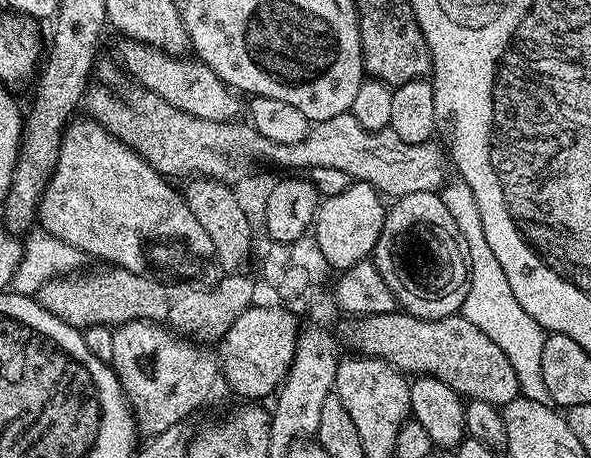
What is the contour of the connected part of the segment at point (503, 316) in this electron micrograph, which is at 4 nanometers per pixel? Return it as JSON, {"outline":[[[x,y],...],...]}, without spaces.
{"outline":[[[461,181],[447,182],[441,192],[444,205],[448,205],[448,213],[452,213],[452,221],[456,221],[456,229],[466,242],[466,253],[470,265],[470,284],[464,297],[461,315],[476,329],[481,329],[500,349],[504,349],[504,357],[512,361],[512,369],[516,369],[518,390],[521,398],[540,401],[540,405],[554,407],[552,397],[548,397],[548,389],[544,386],[544,372],[540,370],[540,357],[544,353],[544,341],[547,332],[520,306],[520,301],[512,293],[512,285],[508,285],[508,277],[504,277],[504,269],[500,269],[500,261],[496,261],[496,253],[484,238],[484,224],[480,221],[480,205],[476,205],[476,197],[472,197],[472,189]]]}

